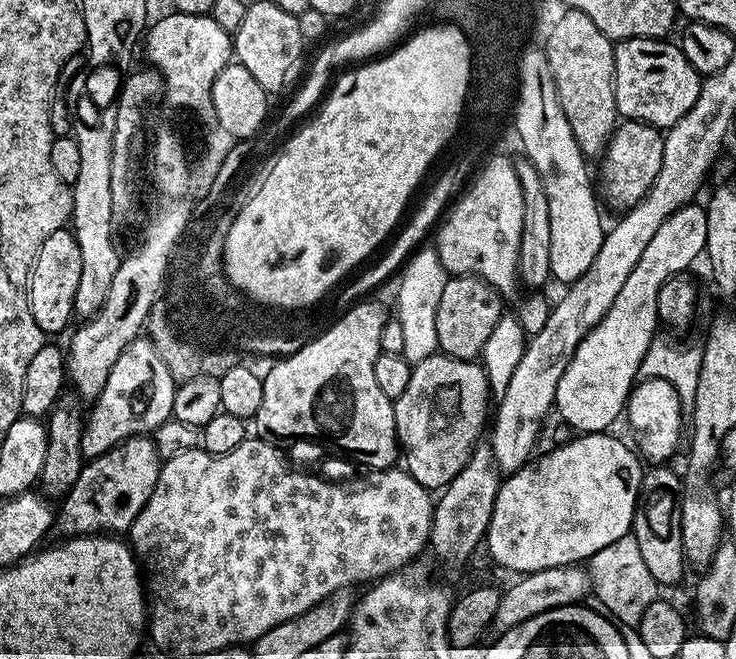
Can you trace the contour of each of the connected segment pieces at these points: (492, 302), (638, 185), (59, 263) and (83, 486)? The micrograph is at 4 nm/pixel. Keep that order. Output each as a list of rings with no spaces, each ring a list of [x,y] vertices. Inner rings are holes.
[[[453,275],[442,290],[442,302],[438,302],[439,351],[455,360],[475,361],[481,355],[486,340],[494,331],[502,315],[502,297],[478,276]]]
[[[637,120],[617,123],[599,161],[600,172],[605,180],[604,192],[608,195],[609,202],[624,204],[623,206],[637,204],[650,190],[654,178],[658,178],[658,170],[662,170],[663,149],[664,137],[661,129],[652,128]]]
[[[67,227],[54,230],[54,234],[42,242],[42,250],[38,250],[38,258],[32,267],[32,277],[28,279],[30,310],[34,314],[34,322],[38,322],[45,334],[62,331],[68,319],[73,319],[75,294],[81,275],[82,253],[74,232]]]
[[[147,435],[131,436],[128,440],[123,440],[118,446],[114,446],[106,454],[93,456],[85,463],[75,484],[70,486],[68,493],[61,501],[62,506],[58,508],[54,530],[62,538],[73,536],[88,536],[99,534],[122,534],[129,530],[146,502],[153,493],[154,486],[160,474],[162,463],[159,450],[152,438]]]

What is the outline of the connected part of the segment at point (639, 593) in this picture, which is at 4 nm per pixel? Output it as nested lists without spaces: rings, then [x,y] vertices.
[[[631,533],[594,554],[588,561],[588,573],[593,595],[596,594],[597,600],[603,606],[601,609],[623,627],[637,627],[650,602],[656,600],[660,594],[660,585],[647,569],[642,550]]]

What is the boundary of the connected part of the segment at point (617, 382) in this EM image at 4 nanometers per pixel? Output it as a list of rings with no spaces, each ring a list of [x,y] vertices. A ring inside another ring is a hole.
[[[696,202],[685,204],[684,207],[667,216],[662,222],[662,226],[658,226],[654,238],[650,238],[650,242],[646,242],[646,250],[642,250],[642,258],[638,258],[638,266],[634,266],[634,271],[630,273],[630,278],[626,278],[626,283],[623,284],[622,291],[618,293],[618,298],[614,298],[614,306],[610,306],[610,310],[606,310],[602,322],[598,322],[598,326],[589,330],[586,338],[582,338],[578,350],[574,350],[574,354],[566,366],[566,371],[562,374],[562,379],[556,387],[556,403],[554,405],[555,415],[560,415],[573,428],[571,430],[573,433],[608,432],[611,424],[619,416],[621,419],[625,415],[628,396],[638,383],[642,362],[658,335],[658,325],[660,324],[658,294],[670,277],[687,273],[688,267],[696,259],[701,259],[707,246],[707,214],[705,209],[698,205],[699,203]]]

